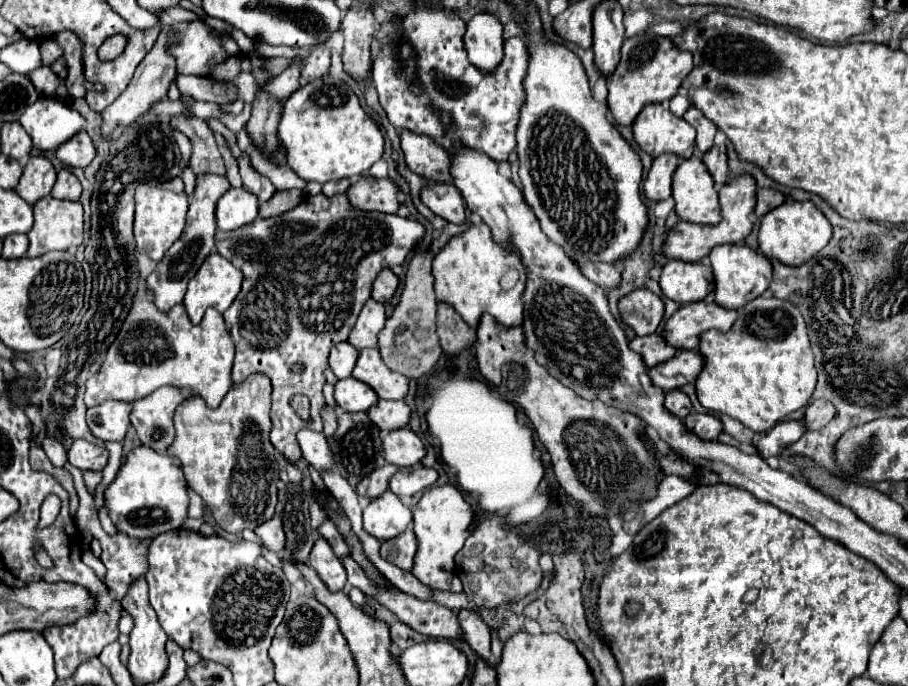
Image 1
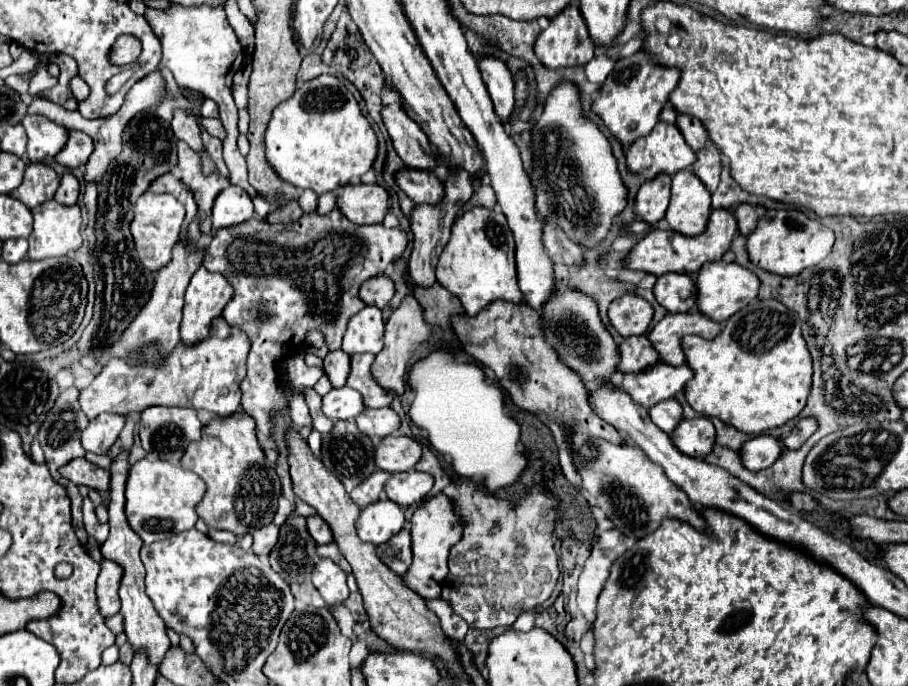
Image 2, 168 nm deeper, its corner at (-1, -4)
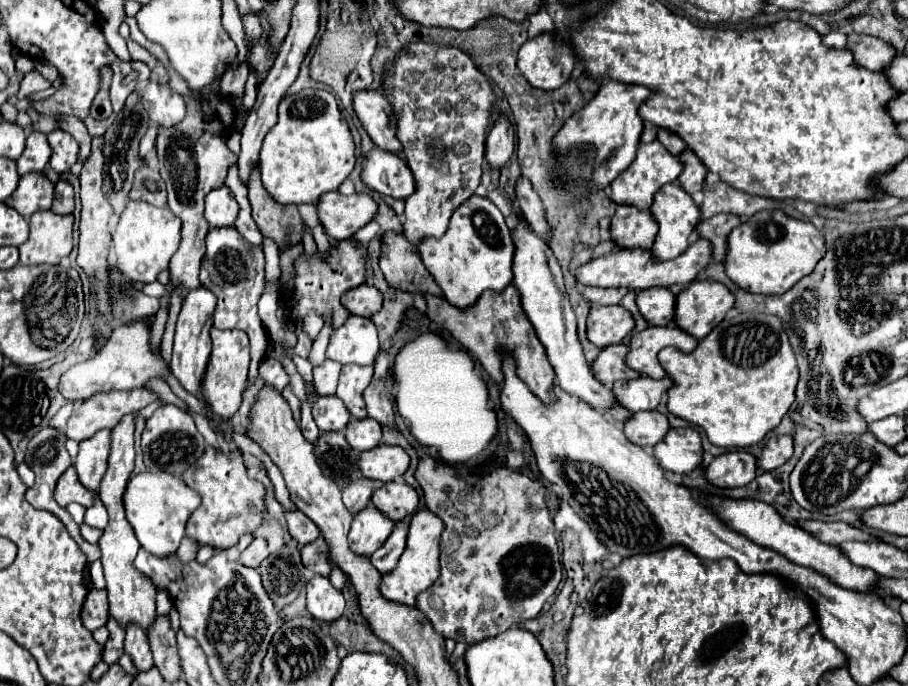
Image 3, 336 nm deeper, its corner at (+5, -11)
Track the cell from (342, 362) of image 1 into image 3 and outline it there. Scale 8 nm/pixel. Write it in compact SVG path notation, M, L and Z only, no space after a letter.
M324 359L322 365L314 367L314 387L320 397L324 395L334 395L336 393L336 383L340 375L340 365L336 361Z

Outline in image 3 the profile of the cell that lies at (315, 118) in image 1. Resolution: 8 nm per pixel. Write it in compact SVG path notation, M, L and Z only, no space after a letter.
M304 89L280 101L278 123L266 135L260 151L262 185L274 201L282 205L316 205L320 195L338 189L352 173L354 163L354 141L332 93Z

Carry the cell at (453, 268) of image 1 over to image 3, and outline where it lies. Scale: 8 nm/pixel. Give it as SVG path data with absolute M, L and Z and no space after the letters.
M480 195L466 199L450 217L448 231L440 239L422 239L418 253L440 285L448 303L464 309L476 303L482 291L502 291L512 283L514 241L498 207Z

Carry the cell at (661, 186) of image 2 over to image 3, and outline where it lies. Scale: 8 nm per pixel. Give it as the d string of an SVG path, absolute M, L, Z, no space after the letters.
M616 207L610 235L616 247L624 249L652 249L656 237L656 221L650 211L636 211L636 207Z

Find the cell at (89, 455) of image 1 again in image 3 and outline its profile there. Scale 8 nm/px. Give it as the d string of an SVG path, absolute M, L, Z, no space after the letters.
M68 467L62 473L62 477L58 479L54 499L56 499L56 503L60 507L66 507L72 501L76 501L76 503L80 503L84 507L90 507L92 505L92 493L78 481L78 475L76 475L76 469L74 467Z

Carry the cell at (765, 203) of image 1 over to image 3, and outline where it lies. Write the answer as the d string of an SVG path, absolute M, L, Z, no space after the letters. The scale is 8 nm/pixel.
M716 215L712 219L700 221L700 225L696 227L698 237L704 237L706 241L710 241L712 245L712 263L720 263L724 259L724 251L726 251L726 235L728 231L732 231L734 227L738 227L742 221L736 219L736 215Z

